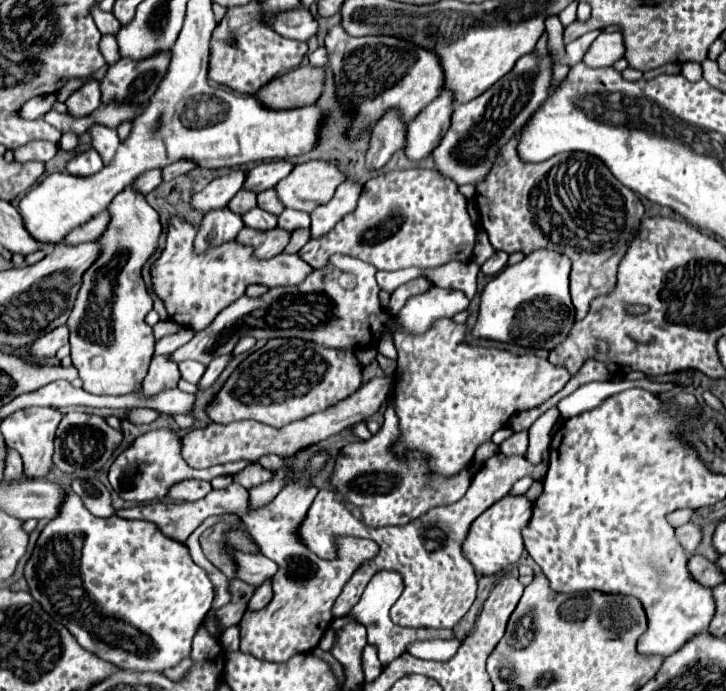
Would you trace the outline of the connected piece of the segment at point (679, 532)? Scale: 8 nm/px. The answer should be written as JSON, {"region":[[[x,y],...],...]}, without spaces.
{"region":[[[687,523],[687,525],[681,525],[675,529],[675,537],[687,553],[693,553],[701,541],[701,529],[697,525]]]}

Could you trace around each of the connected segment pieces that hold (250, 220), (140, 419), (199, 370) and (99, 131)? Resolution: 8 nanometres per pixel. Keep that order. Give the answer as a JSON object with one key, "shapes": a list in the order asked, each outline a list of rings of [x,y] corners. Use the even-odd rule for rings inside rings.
{"shapes":[[[[255,207],[253,211],[243,215],[243,223],[249,229],[257,229],[257,231],[269,231],[273,227],[277,227],[277,217],[269,215],[267,211],[261,211],[259,207]]],[[[131,409],[131,413],[129,413],[129,421],[137,423],[137,425],[151,423],[155,419],[157,419],[157,411],[155,409]]],[[[185,361],[185,363],[179,363],[179,373],[181,373],[181,377],[185,381],[197,385],[201,375],[205,373],[205,367],[201,363],[197,363],[197,361]]],[[[93,123],[87,133],[91,135],[91,143],[93,143],[93,149],[97,149],[103,157],[105,163],[109,163],[109,159],[113,159],[117,147],[119,147],[119,135],[117,135],[117,129],[111,129],[107,125],[101,125],[101,123]]]]}

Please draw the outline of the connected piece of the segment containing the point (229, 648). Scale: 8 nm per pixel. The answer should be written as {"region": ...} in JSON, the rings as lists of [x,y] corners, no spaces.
{"region":[[[238,626],[227,628],[220,637],[220,644],[225,653],[231,653],[239,650],[240,632]]]}

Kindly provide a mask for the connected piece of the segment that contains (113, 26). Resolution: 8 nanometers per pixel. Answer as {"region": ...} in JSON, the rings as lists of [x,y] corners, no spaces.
{"region":[[[98,4],[91,7],[91,15],[93,15],[95,25],[99,27],[99,31],[101,31],[101,33],[117,33],[117,31],[119,31],[119,27],[121,27],[119,19],[117,19],[117,17],[113,17],[112,12],[102,11]]]}

